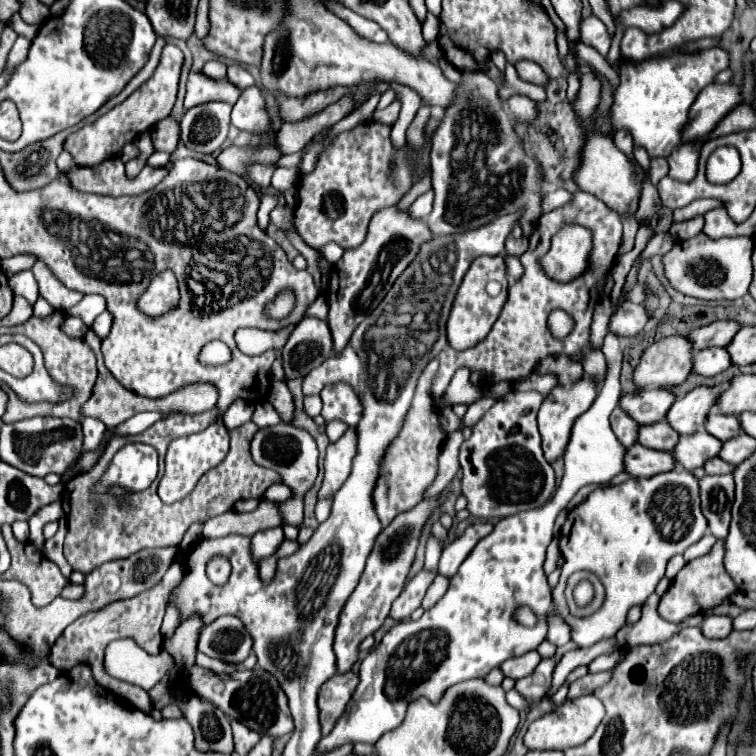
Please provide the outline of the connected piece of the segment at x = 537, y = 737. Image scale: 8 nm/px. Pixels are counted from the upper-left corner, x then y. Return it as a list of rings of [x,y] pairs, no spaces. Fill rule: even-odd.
[[[590,694],[590,696],[582,696],[582,698],[572,698],[572,700],[566,700],[564,704],[560,704],[550,714],[544,714],[542,718],[534,720],[528,726],[524,744],[530,750],[564,750],[564,748],[580,746],[594,734],[594,730],[598,728],[602,718],[604,718],[604,706],[600,704],[600,700],[596,700],[596,696]]]

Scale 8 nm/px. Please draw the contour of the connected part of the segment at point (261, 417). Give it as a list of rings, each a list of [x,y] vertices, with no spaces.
[[[262,400],[256,404],[256,410],[252,414],[252,422],[256,426],[272,426],[272,424],[278,424],[280,422],[280,416],[278,412],[272,408],[272,404],[268,400]]]

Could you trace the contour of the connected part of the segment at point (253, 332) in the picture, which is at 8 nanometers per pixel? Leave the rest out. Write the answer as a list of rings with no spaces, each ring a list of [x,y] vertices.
[[[292,326],[282,328],[278,332],[264,332],[264,330],[258,330],[258,328],[244,328],[244,330],[236,332],[236,344],[244,354],[250,354],[250,356],[262,354],[270,348],[280,350],[284,346],[284,340],[288,338],[290,330],[292,330]]]

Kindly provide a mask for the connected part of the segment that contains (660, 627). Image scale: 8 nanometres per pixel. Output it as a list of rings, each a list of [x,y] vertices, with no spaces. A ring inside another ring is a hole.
[[[653,593],[648,596],[648,600],[642,606],[642,618],[636,624],[626,624],[618,634],[616,640],[620,644],[620,648],[634,648],[640,644],[658,644],[662,640],[668,640],[674,636],[674,632],[680,632],[686,626],[700,626],[704,616],[694,616],[688,618],[680,624],[670,624],[666,620],[660,618],[660,614],[656,612],[658,608],[658,596]]]

